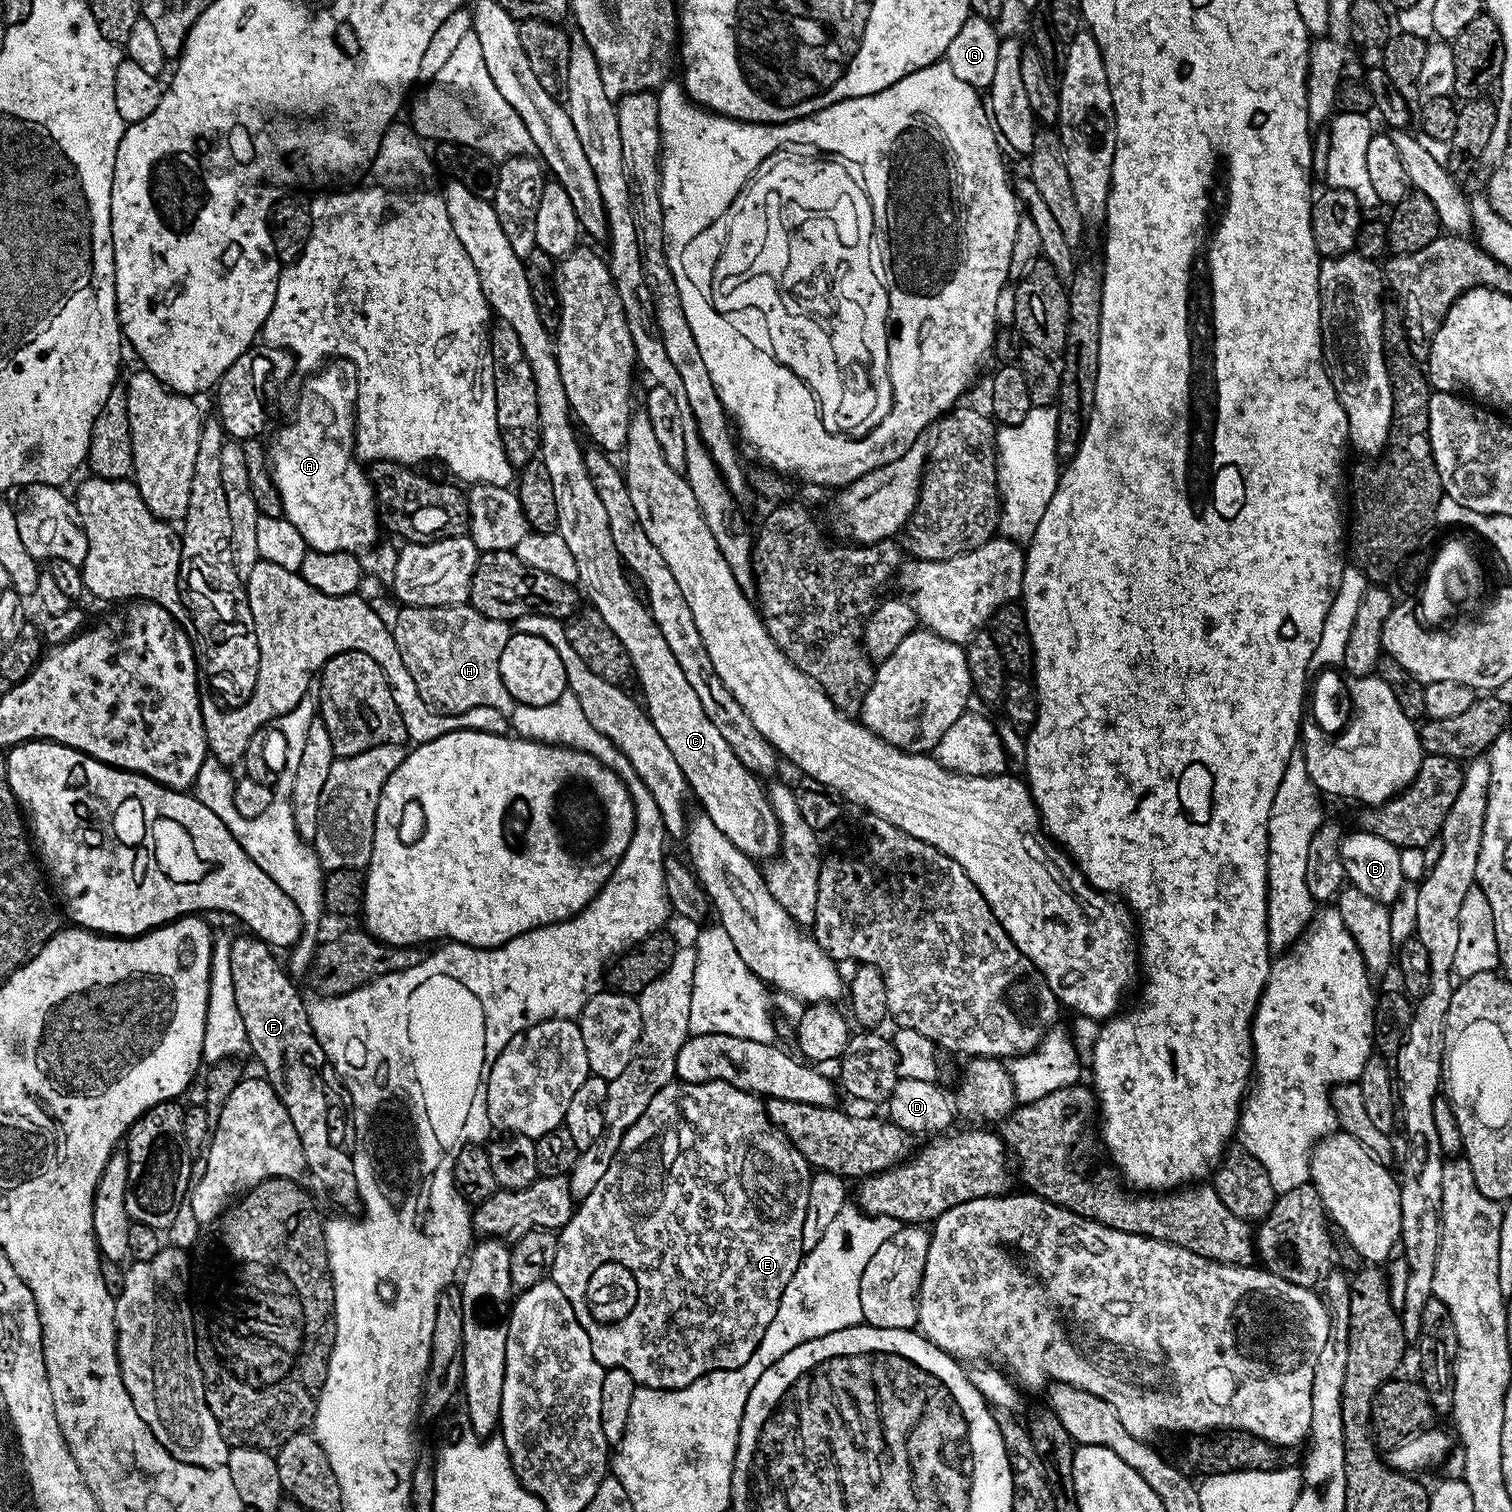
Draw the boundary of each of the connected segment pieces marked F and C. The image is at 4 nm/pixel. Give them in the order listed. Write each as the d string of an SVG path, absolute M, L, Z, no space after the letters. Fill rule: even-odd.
M243 935L231 941L229 954L234 1002L246 1030L247 1047L250 1052L252 1048L257 1062L264 1067L263 1075L278 1094L282 1106L286 1106L294 1130L298 1130L298 1142L302 1142L310 1176L332 1195L334 1203L344 1208L355 1204L357 1207L360 1191L354 1178L354 1162L347 1151L332 1144L332 1132L328 1129L328 1092L324 1089L323 1076L326 1057L320 1038L312 1029L308 1004L276 961L277 953L255 936Z
M448 180L445 185L442 195L446 202L446 214L450 214L450 226L454 226L454 234L458 242L462 242L462 250L466 250L470 262L474 262L474 270L478 270L478 282L488 299L488 307L499 319L514 326L518 342L522 342L526 362L530 362L530 370L534 370L540 419L538 452L546 470L550 470L550 482L554 482L554 502L558 506L556 527L574 554L579 591L586 597L587 603L588 600L592 603L589 604L591 611L598 613L602 622L614 630L614 638L622 642L632 660L634 676L640 679L640 688L644 691L642 704L650 722L654 722L654 730L662 734L670 754L674 754L678 766L682 766L682 774L691 795L700 799L704 814L747 856L755 860L773 859L779 855L781 830L769 804L767 791L761 786L761 779L739 762L737 755L727 745L726 738L707 717L706 710L702 710L702 701L698 699L698 694L694 694L690 682L686 682L682 666L678 666L670 646L666 646L666 638L662 638L658 622L652 620L652 611L638 595L620 560L618 546L614 546L614 534L610 534L606 506L602 506L602 498L598 498L598 490L594 490L594 482L588 467L584 465L585 449L580 448L580 440L576 437L578 428L574 423L572 408L568 405L566 386L562 386L554 340L548 328L542 324L539 310L531 297L525 261L514 254L510 247L491 200L483 200L474 189L467 188L457 180Z

